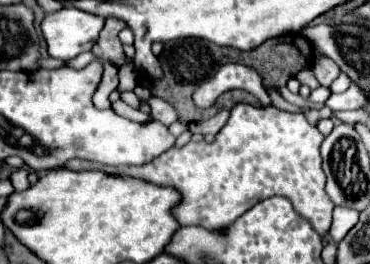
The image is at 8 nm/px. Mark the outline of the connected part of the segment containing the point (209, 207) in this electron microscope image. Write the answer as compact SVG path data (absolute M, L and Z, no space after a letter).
M239 103L231 109L231 117L229 117L227 125L221 129L221 133L217 133L213 143L189 141L183 147L173 147L173 149L161 153L161 157L157 157L157 159L149 161L149 165L141 165L141 167L131 167L131 165L109 167L109 165L97 165L93 161L81 161L81 159L67 161L65 167L73 169L73 171L97 169L97 171L105 171L109 175L131 175L131 177L139 177L145 181L153 181L157 185L171 185L183 195L181 205L175 209L177 221L181 225L197 225L197 227L205 227L205 229L229 227L237 217L241 217L247 209L251 209L261 199L267 199L273 195L283 195L283 197L291 199L297 213L303 215L305 219L309 219L313 229L317 229L317 233L323 237L331 227L331 211L335 207L325 193L325 173L321 169L321 157L319 157L319 145L323 139L325 137L317 131L317 127L309 125L305 115L301 115L301 113L289 113L289 111L281 111L277 107L261 107L259 109L253 105Z

